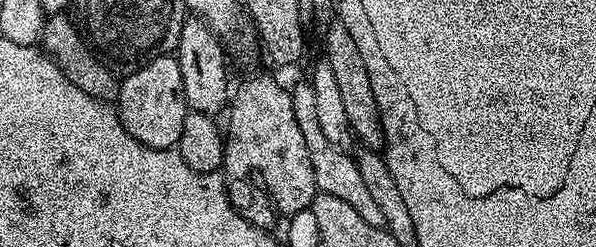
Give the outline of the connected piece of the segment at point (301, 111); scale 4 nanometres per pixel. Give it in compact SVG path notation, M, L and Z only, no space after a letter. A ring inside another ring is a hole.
M309 83L292 86L291 96L295 107L295 123L299 123L299 131L303 131L303 139L307 142L307 151L311 155L311 167L315 171L315 183L320 192L327 195L335 195L335 199L343 199L343 203L351 203L367 223L376 229L385 228L385 216L379 211L375 198L367 192L367 183L359 175L359 167L356 160L346 150L333 145L323 135L319 127L318 112L315 111L315 91Z

